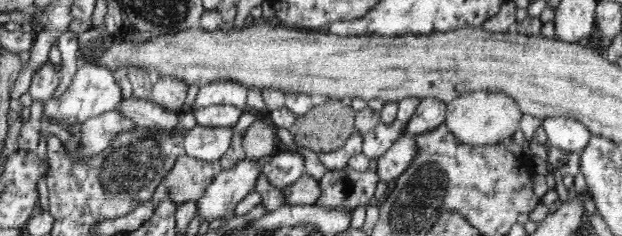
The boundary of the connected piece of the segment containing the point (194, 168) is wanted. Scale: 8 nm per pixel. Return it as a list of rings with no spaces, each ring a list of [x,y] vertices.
[[[186,154],[178,156],[172,171],[165,176],[167,196],[173,206],[177,208],[200,200],[221,170],[218,161],[198,160]]]

